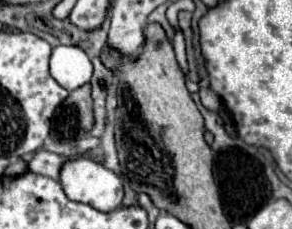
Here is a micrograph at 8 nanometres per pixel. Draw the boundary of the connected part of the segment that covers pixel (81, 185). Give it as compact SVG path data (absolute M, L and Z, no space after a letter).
M89 157L65 161L59 171L59 183L69 199L89 203L99 211L117 209L123 199L121 179Z

